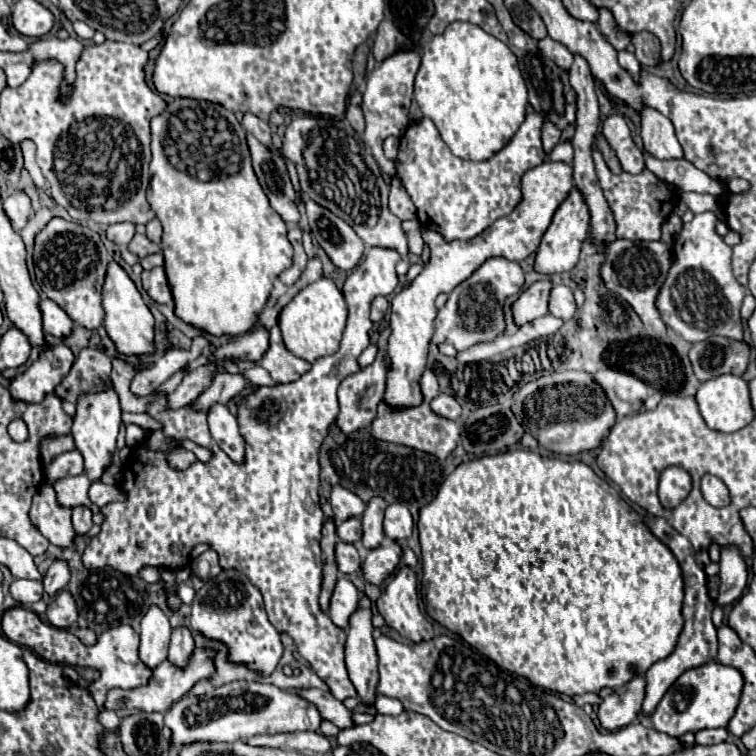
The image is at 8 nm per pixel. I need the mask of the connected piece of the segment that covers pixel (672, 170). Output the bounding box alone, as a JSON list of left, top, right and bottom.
[642,149,726,195]

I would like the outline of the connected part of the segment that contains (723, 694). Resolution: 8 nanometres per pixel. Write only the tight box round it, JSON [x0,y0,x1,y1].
[650,661,742,737]

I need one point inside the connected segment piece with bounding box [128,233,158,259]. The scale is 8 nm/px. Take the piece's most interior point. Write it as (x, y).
(140, 246)

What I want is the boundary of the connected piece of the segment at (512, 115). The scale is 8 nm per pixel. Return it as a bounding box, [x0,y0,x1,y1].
[414,21,528,161]

